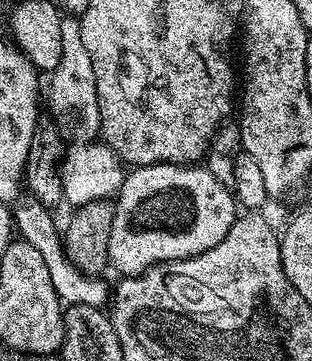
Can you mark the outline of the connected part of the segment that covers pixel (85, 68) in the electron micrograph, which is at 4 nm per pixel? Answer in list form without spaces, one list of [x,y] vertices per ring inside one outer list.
[[[63,16],[61,26],[62,58],[58,68],[49,74],[50,87],[46,89],[49,116],[60,131],[60,135],[70,143],[79,145],[93,142],[100,134],[101,114],[98,110],[97,82],[90,53],[83,44],[80,22],[75,16]]]

